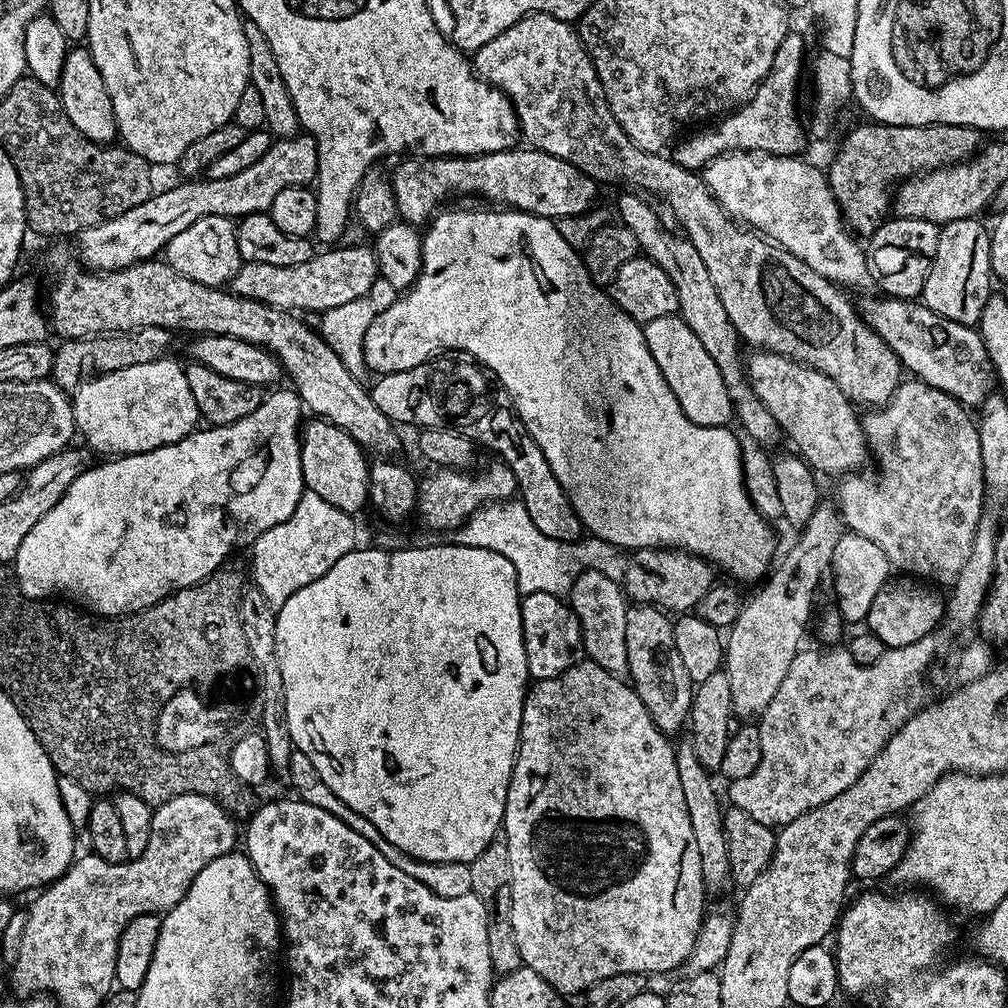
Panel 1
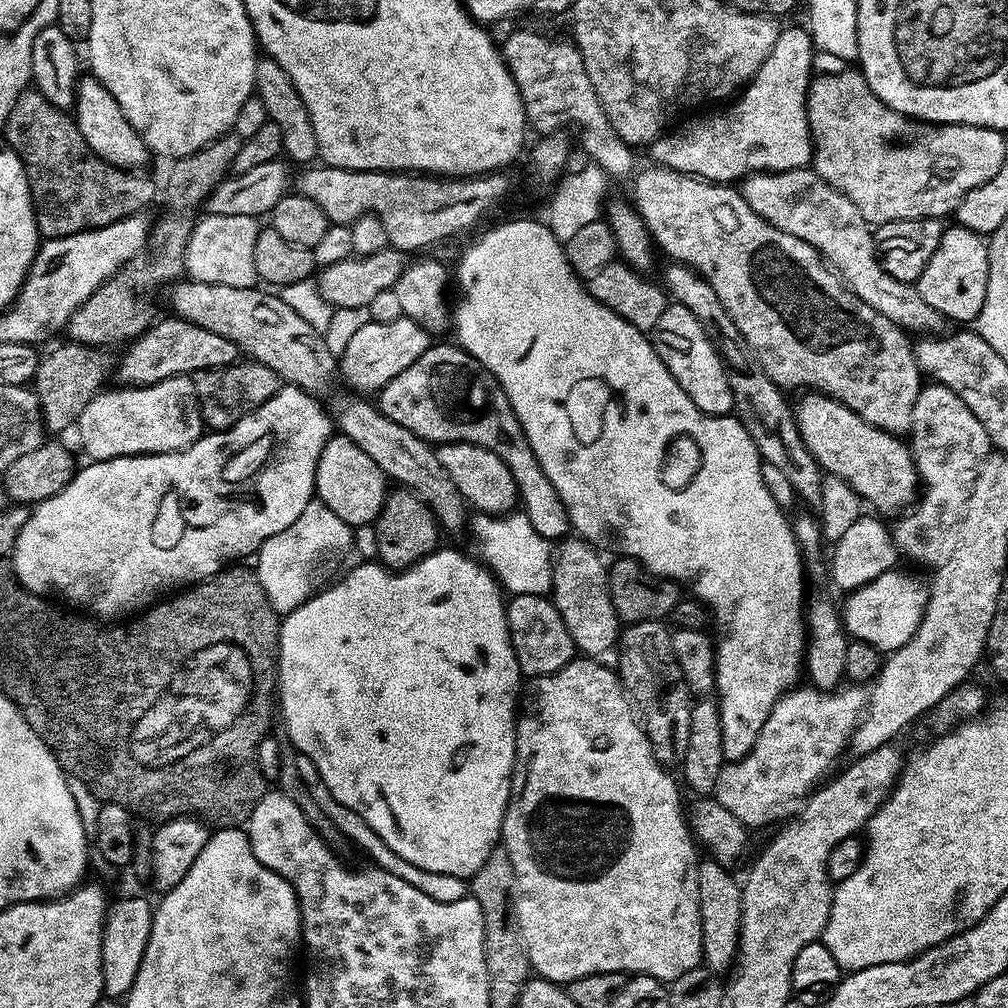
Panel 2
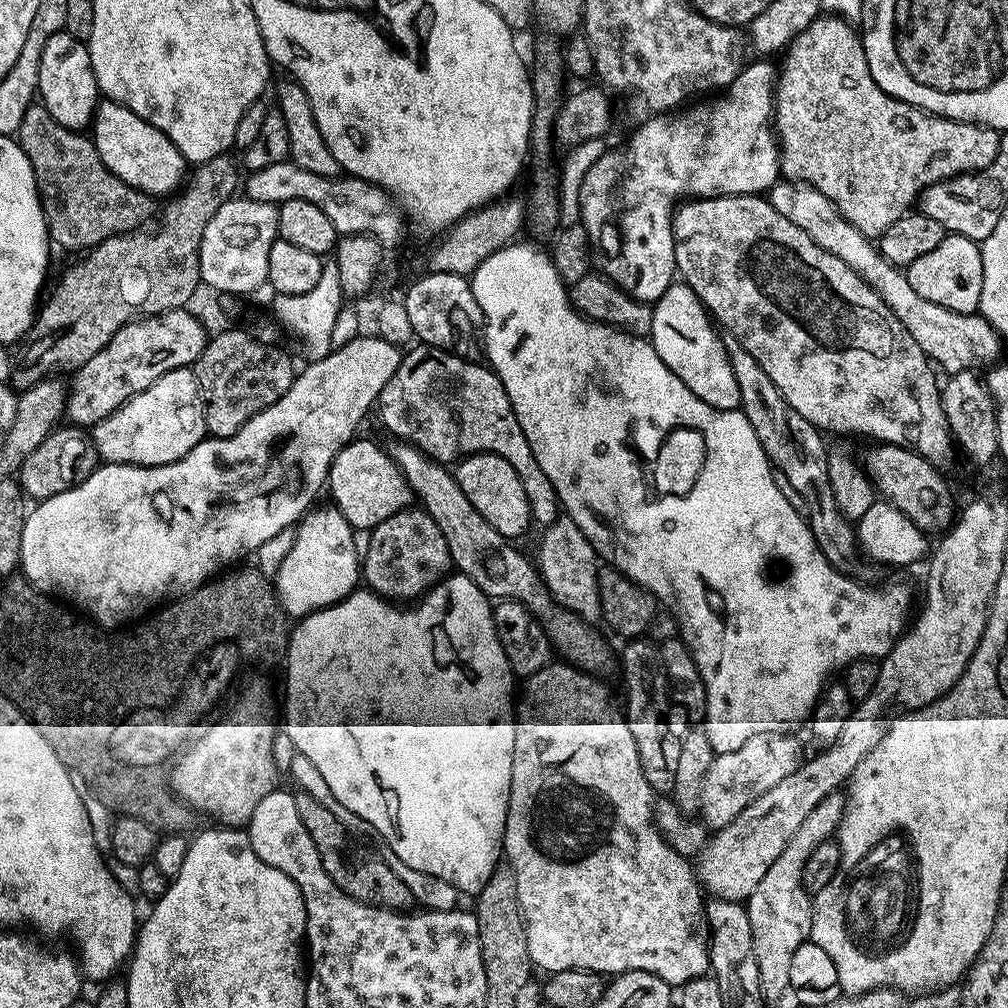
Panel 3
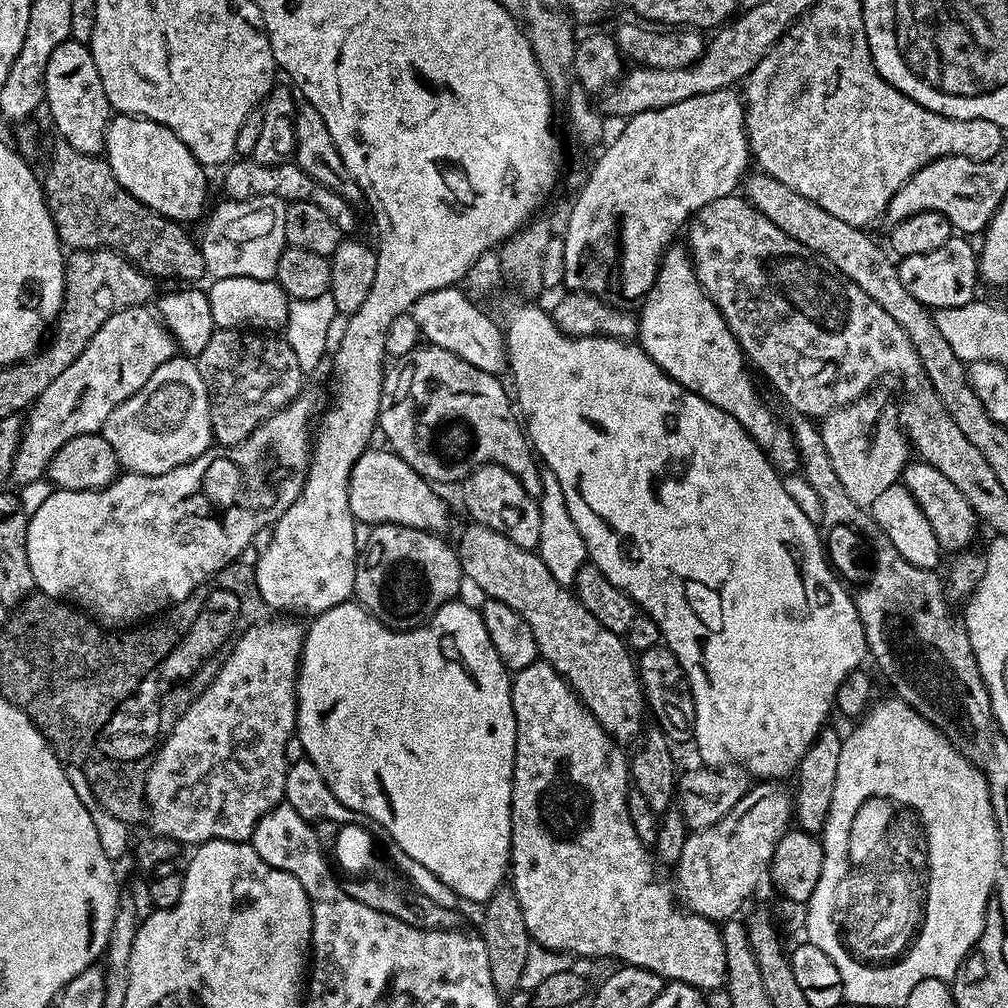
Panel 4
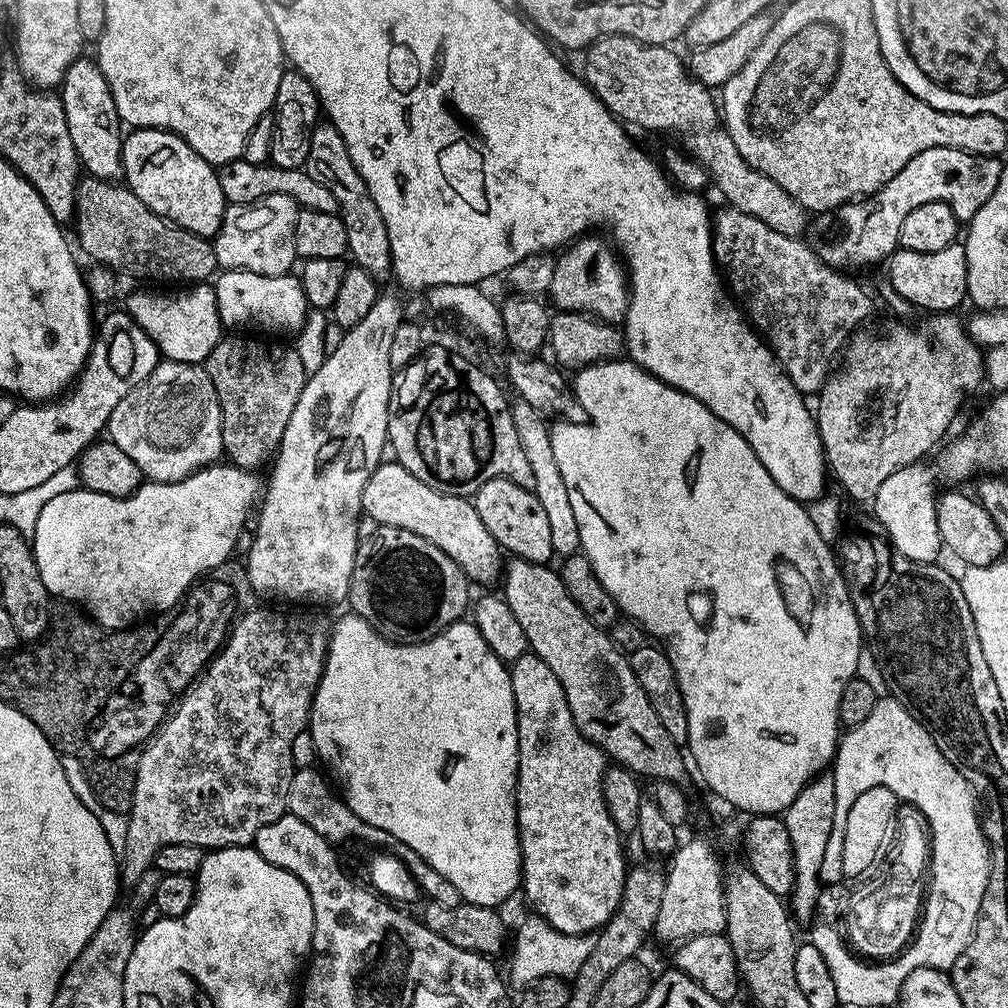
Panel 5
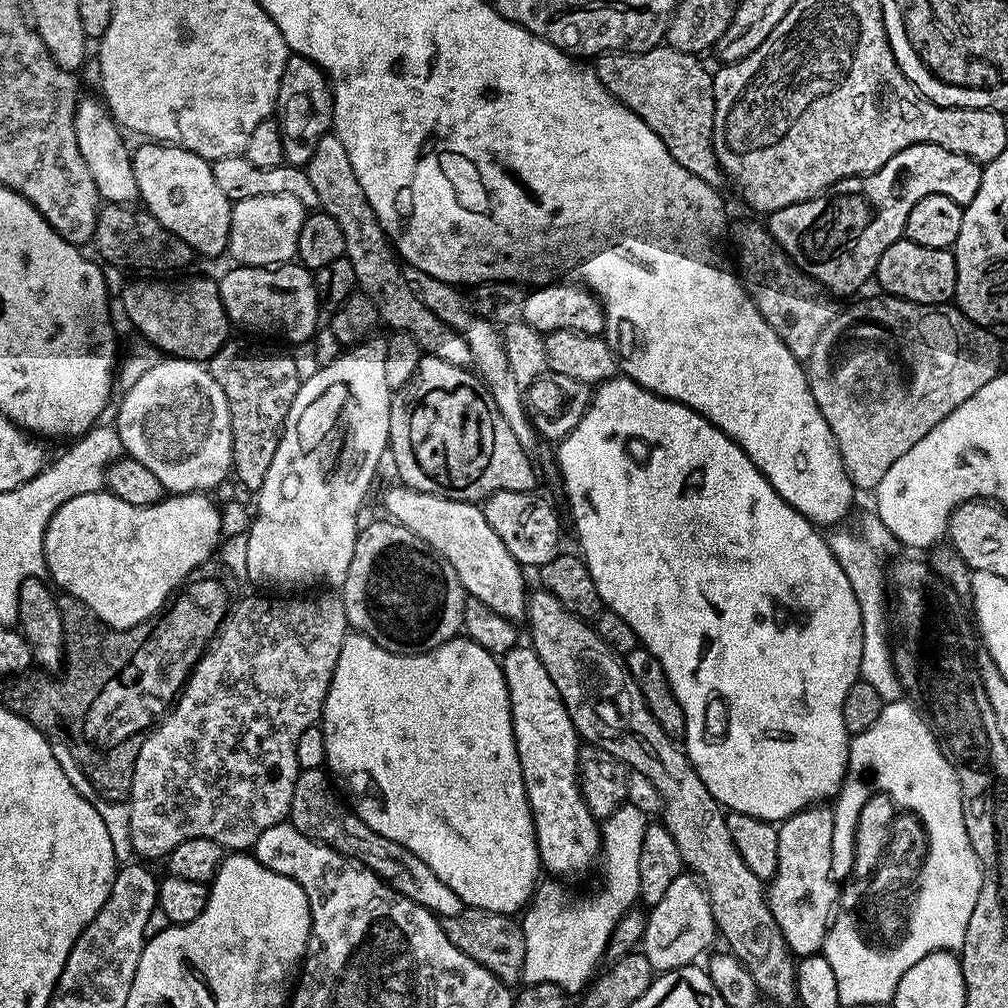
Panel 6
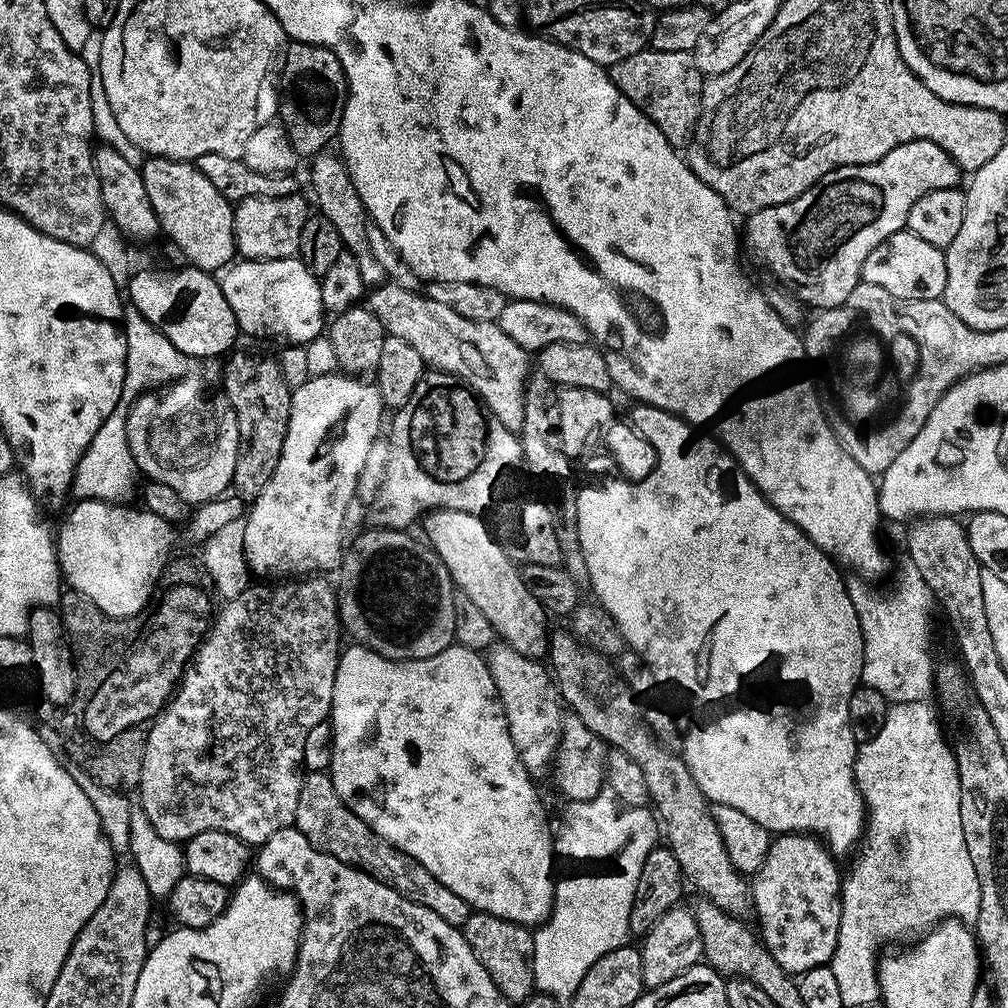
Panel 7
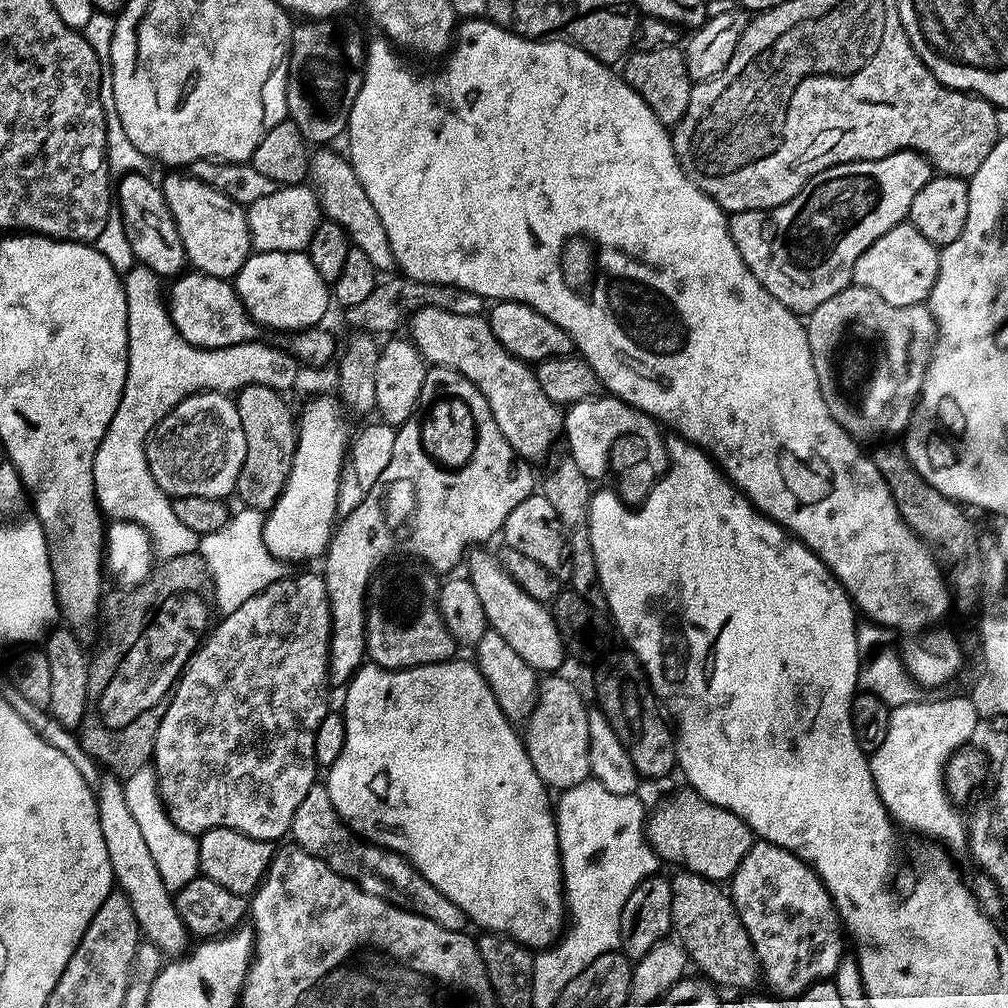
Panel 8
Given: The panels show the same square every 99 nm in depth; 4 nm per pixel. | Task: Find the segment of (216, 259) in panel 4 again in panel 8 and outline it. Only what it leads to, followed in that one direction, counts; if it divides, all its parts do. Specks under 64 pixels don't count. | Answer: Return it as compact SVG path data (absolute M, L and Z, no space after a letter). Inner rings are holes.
M304 184L277 186L274 194L258 198L258 202L247 205L246 211L252 247L257 252L305 251L322 219L322 209L315 191Z

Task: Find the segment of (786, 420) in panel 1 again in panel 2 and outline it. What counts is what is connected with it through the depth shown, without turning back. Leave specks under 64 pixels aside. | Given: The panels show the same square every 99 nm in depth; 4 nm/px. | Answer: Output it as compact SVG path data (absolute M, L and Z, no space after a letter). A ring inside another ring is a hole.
M808 390L801 396L804 397L798 402L795 401L794 404L796 425L802 434L802 442L806 442L806 448L810 450L812 457L820 463L821 469L827 475L837 476L842 482L848 483L857 492L860 499L866 502L869 509L877 508L877 510L872 510L877 513L885 512L885 514L880 514L885 517L892 516L891 518L907 513L917 503L918 493L922 488L920 475L916 472L916 461L912 458L909 445L905 441L903 444L900 441L903 439L899 435L874 427L858 414L854 414L854 410L850 410L834 398L822 395L821 392Z

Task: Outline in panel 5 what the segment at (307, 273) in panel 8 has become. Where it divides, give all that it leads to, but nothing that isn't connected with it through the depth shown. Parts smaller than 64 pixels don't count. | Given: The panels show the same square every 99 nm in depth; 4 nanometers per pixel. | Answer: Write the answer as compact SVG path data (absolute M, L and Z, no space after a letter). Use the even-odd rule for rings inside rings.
M224 270L215 277L214 287L220 323L228 330L248 329L267 334L272 338L292 338L303 330L308 318L310 311L308 299L299 279L292 274L267 276L253 272ZM252 328L257 328L257 330Z

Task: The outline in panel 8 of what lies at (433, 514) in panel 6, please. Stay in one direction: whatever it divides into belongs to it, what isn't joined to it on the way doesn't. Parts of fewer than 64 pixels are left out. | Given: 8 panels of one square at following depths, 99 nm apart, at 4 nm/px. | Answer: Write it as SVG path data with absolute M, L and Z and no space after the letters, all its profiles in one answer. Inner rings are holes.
M472 550L467 553L466 556L466 568L468 564L468 572L466 571L467 579L471 580L474 590L478 590L478 599L482 602L482 610L486 610L486 618L488 619L489 629L498 634L502 634L502 638L506 638L506 643L514 650L514 654L518 654L522 657L522 662L526 662L532 669L535 670L538 674L556 674L561 671L560 668L566 661L566 641L563 636L560 634L560 627L556 624L555 615L545 605L539 604L534 598L530 598L530 594L526 594L526 590L522 590L518 586L518 582L514 582L514 578L506 571L500 564L499 559L495 555L491 556L488 552L480 552L484 550Z

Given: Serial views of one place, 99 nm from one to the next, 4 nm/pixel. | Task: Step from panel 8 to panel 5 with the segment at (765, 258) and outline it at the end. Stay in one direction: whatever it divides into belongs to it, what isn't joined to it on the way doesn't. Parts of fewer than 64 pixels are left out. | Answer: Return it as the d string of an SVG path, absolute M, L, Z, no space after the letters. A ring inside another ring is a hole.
M931 148L914 154L890 182L886 182L871 198L853 200L835 209L836 224L824 224L814 243L818 259L837 270L864 268L867 264L887 261L900 243L900 227L910 210L925 202L946 202L956 219L967 222L986 206L986 198L994 194L1005 165L995 156L975 156L953 148Z

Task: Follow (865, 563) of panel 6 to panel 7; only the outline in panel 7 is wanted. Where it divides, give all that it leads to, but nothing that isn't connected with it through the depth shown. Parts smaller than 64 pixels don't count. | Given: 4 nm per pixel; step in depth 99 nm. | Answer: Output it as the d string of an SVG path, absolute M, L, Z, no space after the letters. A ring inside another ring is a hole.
M906 552L900 553L896 560L898 580L894 588L886 595L879 592L858 574L850 574L845 577L847 594L854 605L854 612L858 614L859 629L863 638L863 666L860 675L861 683L870 689L877 690L890 704L905 704L906 702L925 703L931 699L935 689L934 660L931 660L928 652L930 648L930 609L935 609L936 596L926 585L926 580L919 573L918 566Z

